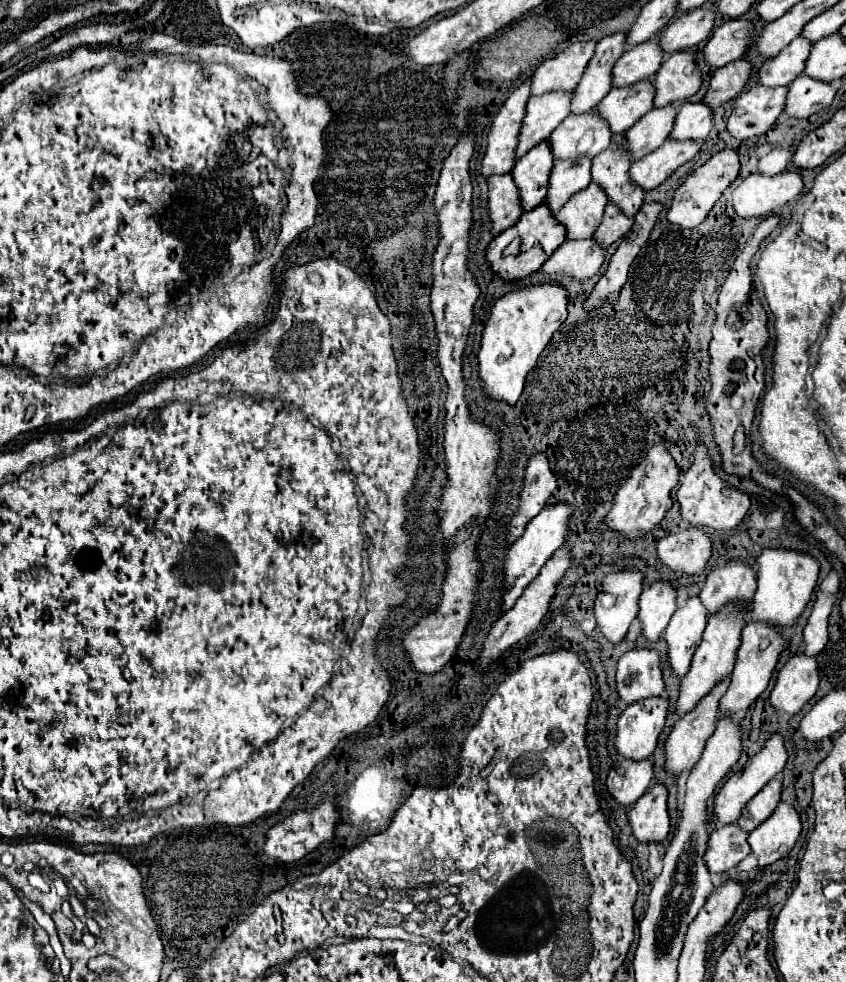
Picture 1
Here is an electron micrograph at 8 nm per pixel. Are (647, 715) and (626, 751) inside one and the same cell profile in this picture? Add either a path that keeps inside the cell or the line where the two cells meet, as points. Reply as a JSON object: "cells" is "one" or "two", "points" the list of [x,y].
{"cells":"one","points":[[639,733]]}

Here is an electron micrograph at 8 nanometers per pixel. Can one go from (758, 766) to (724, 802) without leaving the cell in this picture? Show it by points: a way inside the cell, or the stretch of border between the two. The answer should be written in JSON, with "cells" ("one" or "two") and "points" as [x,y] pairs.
{"cells":"one","points":[[745,786]]}

